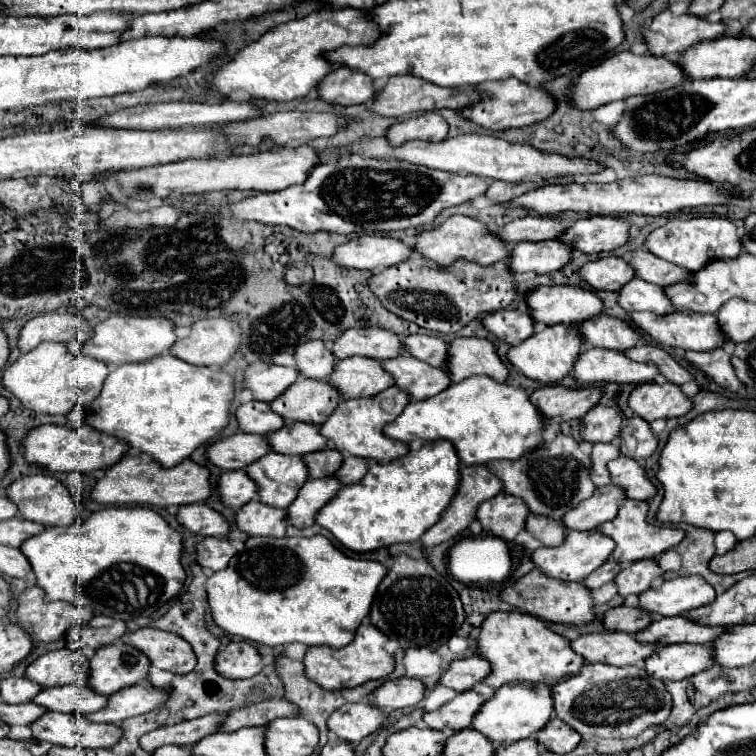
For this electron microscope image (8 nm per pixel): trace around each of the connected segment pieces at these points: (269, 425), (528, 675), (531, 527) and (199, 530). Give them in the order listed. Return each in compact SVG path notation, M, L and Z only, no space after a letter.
M251 400L247 404L241 404L235 412L237 424L241 432L249 434L271 434L283 426L283 418L279 418L269 404Z
M519 610L489 614L479 628L475 644L477 654L491 664L491 672L483 682L495 690L509 682L545 682L547 686L555 686L563 678L577 674L585 662L573 654L569 640L551 632L543 620Z
M529 514L525 530L531 532L543 546L559 546L565 538L565 526L559 520Z
M207 504L181 506L177 512L177 522L199 536L223 538L229 532L229 524L225 522L225 518Z

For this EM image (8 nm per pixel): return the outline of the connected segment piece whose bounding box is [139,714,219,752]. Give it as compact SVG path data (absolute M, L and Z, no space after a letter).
M207 714L197 720L179 722L173 726L161 726L153 732L147 732L139 742L145 752L155 752L157 748L161 748L165 744L193 746L201 738L213 734L217 728L219 728L219 714Z

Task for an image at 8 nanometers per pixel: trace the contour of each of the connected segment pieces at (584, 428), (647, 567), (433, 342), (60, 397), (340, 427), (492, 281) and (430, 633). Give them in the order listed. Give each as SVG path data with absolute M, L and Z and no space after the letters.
M597 404L581 420L581 438L585 442L613 442L623 424L623 414L617 408Z
M637 560L617 574L615 584L621 596L641 594L647 588L651 588L653 578L657 576L663 576L663 570L655 560Z
M411 334L403 340L403 350L409 352L413 358L427 362L431 366L443 368L447 358L447 344L437 336L421 336Z
M43 342L35 350L19 356L1 378L3 388L7 388L25 408L43 414L67 414L79 402L91 402L97 398L109 366L93 358L71 354L67 344Z
M389 386L381 394L369 396L369 398L351 398L347 402L341 400L339 406L333 410L333 414L327 418L327 422L321 424L319 434L325 436L331 442L331 446L339 452L349 452L351 456L375 460L375 462L391 462L393 458L407 454L409 446L399 440L391 440L383 436L381 430L385 424L393 422L403 412L409 400L411 398L407 396L407 392L399 390L397 386Z
M415 256L399 262L397 266L375 272L367 284L379 302L395 316L443 334L455 334L461 330L461 326L479 318L481 314L507 308L515 298L513 272L509 272L503 262L493 266L477 266L475 262L459 260L445 270L427 258Z
M419 542L393 544L387 548L387 552L393 564L377 588L369 612L371 624L379 628L387 638L397 640L403 650L409 648L437 650L439 646L447 644L447 640L463 626L465 612L461 608L459 594L441 574L437 574L427 564Z

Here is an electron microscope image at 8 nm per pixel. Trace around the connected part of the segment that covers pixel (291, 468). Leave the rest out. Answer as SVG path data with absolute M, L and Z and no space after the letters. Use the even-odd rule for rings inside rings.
M269 452L249 464L245 472L257 484L259 500L275 508L287 508L307 482L307 466L301 456Z

